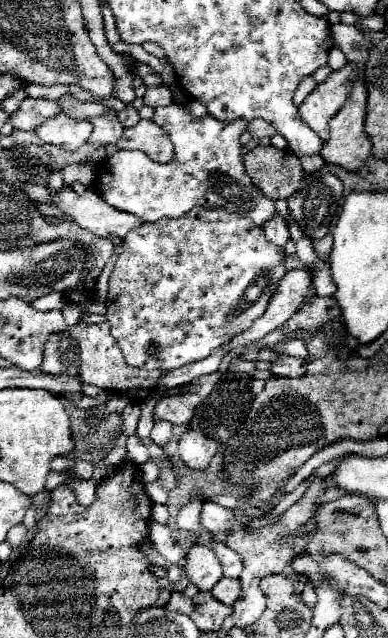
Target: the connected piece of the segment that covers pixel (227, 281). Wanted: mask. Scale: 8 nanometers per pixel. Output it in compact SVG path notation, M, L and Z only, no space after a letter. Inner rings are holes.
M192 209L192 213L180 219L144 223L126 235L118 251L118 261L110 277L106 319L112 325L112 335L118 341L126 361L140 369L170 371L208 357L216 347L226 345L232 337L246 331L252 321L264 313L266 303L274 293L270 283L272 277L280 271L286 275L284 257L278 253L276 245L264 239L264 231L250 219L224 209ZM260 277L268 281L264 293L248 309L236 313L236 305L246 287L256 283Z

